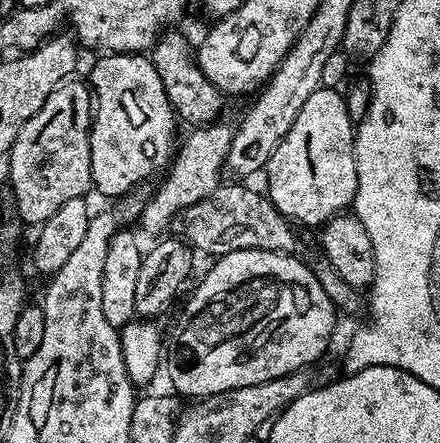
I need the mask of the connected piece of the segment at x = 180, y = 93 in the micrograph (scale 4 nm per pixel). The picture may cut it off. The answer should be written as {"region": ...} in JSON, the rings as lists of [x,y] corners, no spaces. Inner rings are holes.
{"region":[[[168,29],[160,35],[159,40],[151,46],[149,58],[157,69],[157,77],[161,77],[161,85],[165,85],[165,93],[171,102],[176,116],[190,125],[206,125],[214,123],[223,111],[225,96],[223,92],[211,84],[209,77],[201,73],[196,56],[193,54],[193,43],[179,32],[179,29]]]}

